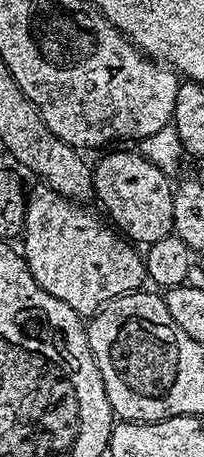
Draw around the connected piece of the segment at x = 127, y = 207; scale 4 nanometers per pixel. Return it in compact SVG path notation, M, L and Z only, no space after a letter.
M132 150L132 152L110 152L111 151L108 151L106 154L103 154L108 154L108 156L101 157L99 161L94 161L93 164L94 197L96 199L99 198L100 202L103 203L104 210L107 211L109 215L111 215L111 217L109 217L110 223L114 225L114 227L118 229L118 231L122 233L122 235L126 237L128 241L134 242L136 245L139 246L146 246L152 244L153 242L161 242L161 238L172 235L175 230L175 223L173 222L173 202L175 201L175 194L173 191L172 177L168 175L168 173L161 171L160 168L157 167L156 164L154 164L153 162L146 160L145 157L143 157L142 152L138 150Z

